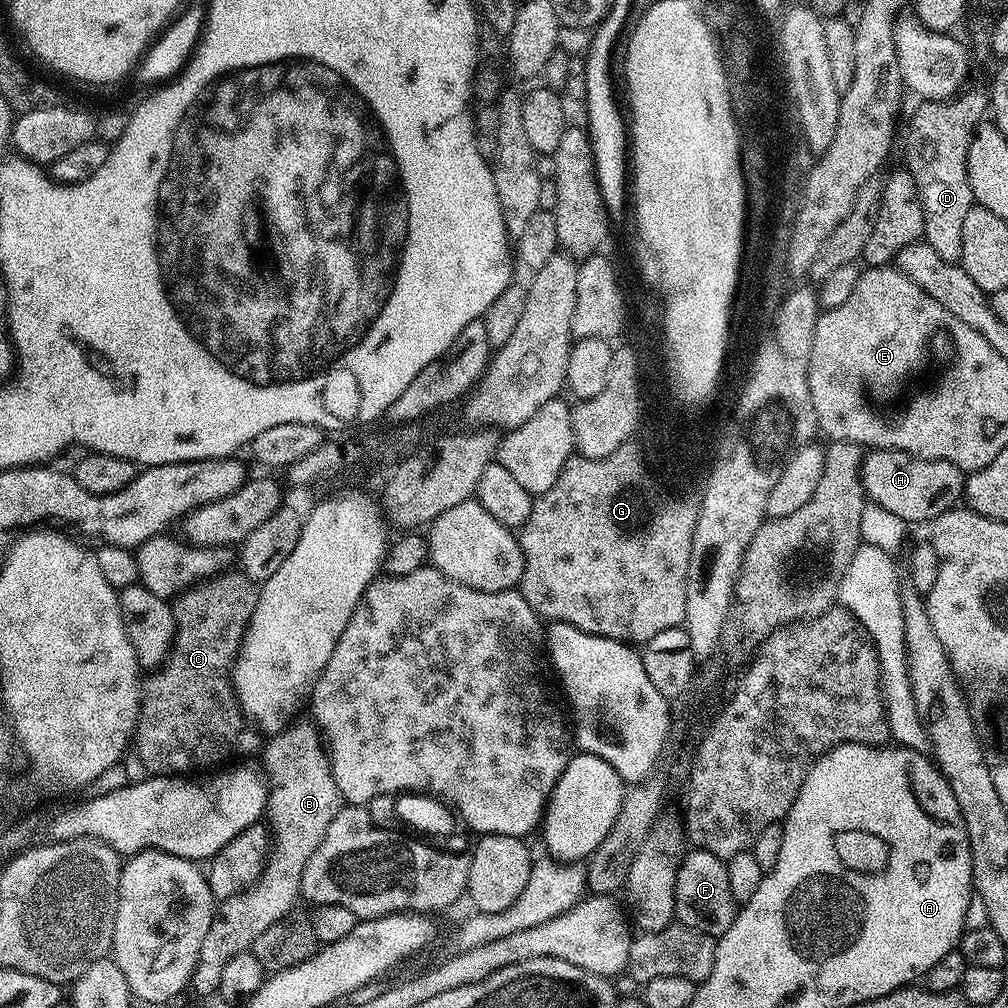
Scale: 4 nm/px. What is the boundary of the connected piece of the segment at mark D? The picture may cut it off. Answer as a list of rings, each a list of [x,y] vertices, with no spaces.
[[[968,86],[950,100],[926,100],[917,105],[908,120],[904,152],[908,155],[906,170],[914,178],[914,186],[918,186],[918,198],[922,202],[922,240],[934,246],[939,257],[955,264],[962,254],[962,222],[974,206],[966,158],[972,133],[989,111],[990,96],[985,89],[983,92],[980,88]]]

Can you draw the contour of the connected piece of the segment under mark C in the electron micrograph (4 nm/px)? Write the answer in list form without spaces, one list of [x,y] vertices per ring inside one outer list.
[[[225,570],[186,588],[175,597],[172,613],[176,619],[176,638],[172,651],[163,666],[147,673],[142,684],[140,717],[136,723],[134,752],[136,748],[149,773],[157,776],[192,774],[195,768],[208,770],[228,762],[223,760],[231,756],[240,756],[251,748],[261,747],[261,733],[254,730],[248,717],[241,712],[230,675],[230,669],[240,655],[240,643],[244,641],[248,623],[256,609],[257,595],[257,581],[245,572]]]

